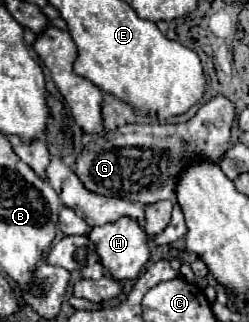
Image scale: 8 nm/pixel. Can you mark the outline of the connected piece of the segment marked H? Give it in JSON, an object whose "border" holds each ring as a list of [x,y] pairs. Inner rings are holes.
{"border":[[[122,217],[116,223],[106,223],[102,227],[94,227],[90,231],[88,239],[96,245],[96,251],[98,251],[98,257],[102,261],[102,265],[108,269],[108,273],[116,281],[136,279],[140,269],[144,267],[144,263],[150,257],[150,253],[148,253],[148,235],[144,233],[144,229],[136,221],[132,221],[128,217]]]}

